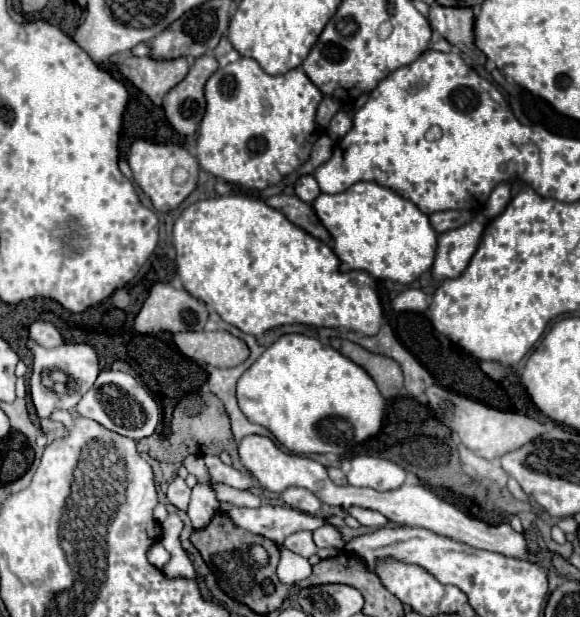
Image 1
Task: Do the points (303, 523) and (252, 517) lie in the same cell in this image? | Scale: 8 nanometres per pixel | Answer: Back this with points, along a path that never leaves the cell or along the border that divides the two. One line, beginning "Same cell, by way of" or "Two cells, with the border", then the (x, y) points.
Same cell, by way of (285, 517)

